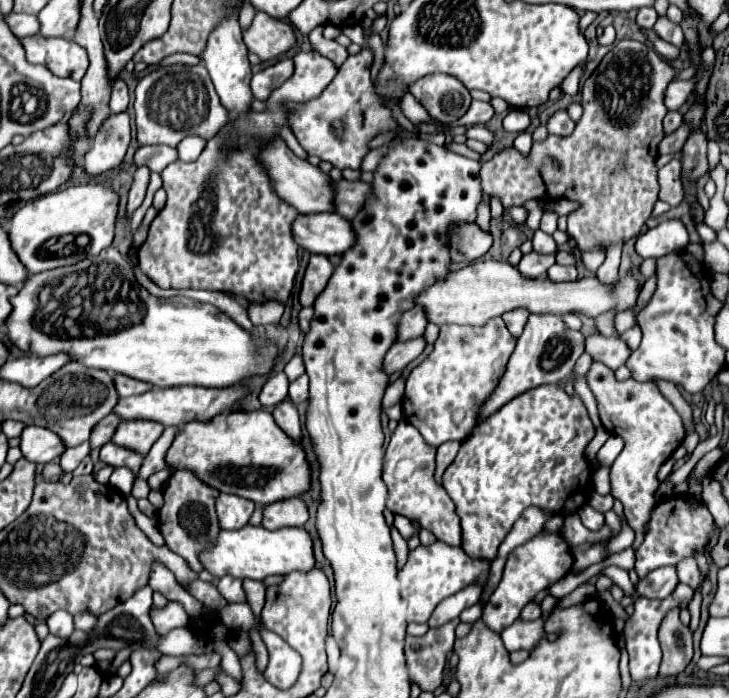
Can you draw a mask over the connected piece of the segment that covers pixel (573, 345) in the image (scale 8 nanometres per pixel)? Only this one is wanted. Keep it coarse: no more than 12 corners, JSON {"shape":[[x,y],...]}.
{"shape":[[531,314],[479,424],[531,388],[561,382],[585,336]]}

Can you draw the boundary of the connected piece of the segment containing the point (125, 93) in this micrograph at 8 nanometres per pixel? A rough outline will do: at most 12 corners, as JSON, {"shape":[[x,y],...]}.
{"shape":[[119,78],[113,83],[109,107],[112,114],[129,106],[129,88]]}

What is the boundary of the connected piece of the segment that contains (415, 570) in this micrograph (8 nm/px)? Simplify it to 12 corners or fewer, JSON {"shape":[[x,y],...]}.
{"shape":[[439,540],[409,550],[397,574],[407,620],[473,584],[489,560]]}

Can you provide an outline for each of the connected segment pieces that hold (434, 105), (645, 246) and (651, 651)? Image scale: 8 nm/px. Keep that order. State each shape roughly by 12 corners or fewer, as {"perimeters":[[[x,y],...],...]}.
{"perimeters":[[[449,74],[419,78],[409,92],[441,124],[459,120],[469,90]],[[663,220],[637,238],[641,258],[661,258],[687,244],[679,220]],[[679,583],[663,600],[639,596],[625,624],[631,678],[655,678],[659,624],[687,608],[694,591]]]}

